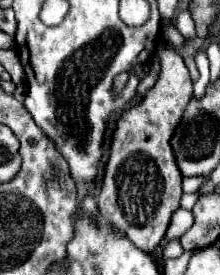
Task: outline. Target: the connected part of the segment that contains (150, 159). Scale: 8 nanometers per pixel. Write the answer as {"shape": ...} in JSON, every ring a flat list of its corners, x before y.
{"shape":[[166,45,159,47,156,53,161,65,157,84,147,92,145,100,125,110,117,120,111,156,97,198,103,220,113,224,141,252,147,254,165,236,171,214,179,208,179,198,183,194,183,176,175,164,173,152,169,156,169,138,193,92,193,82,179,54]]}

